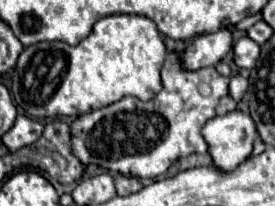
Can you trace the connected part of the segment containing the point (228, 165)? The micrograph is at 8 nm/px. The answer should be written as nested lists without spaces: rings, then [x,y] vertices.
[[[234,110],[208,120],[202,128],[202,136],[208,144],[212,164],[220,172],[232,172],[250,158],[256,126],[250,116]]]

